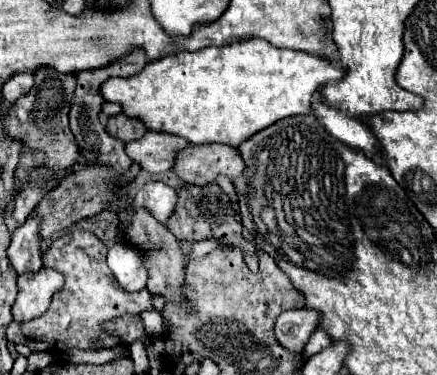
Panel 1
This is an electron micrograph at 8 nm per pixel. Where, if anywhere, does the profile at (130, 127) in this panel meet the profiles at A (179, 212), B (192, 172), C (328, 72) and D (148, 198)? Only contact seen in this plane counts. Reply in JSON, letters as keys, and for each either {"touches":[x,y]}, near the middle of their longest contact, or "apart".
{"A":"apart","B":"apart","C":{"touches":[135,118]},"D":"apart"}

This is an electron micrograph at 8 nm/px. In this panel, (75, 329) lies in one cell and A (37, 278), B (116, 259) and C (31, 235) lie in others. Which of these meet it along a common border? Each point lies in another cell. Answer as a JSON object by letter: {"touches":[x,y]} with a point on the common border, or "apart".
{"A":{"touches":[49,300]},"B":{"touches":[116,279]},"C":{"touches":[41,260]}}

